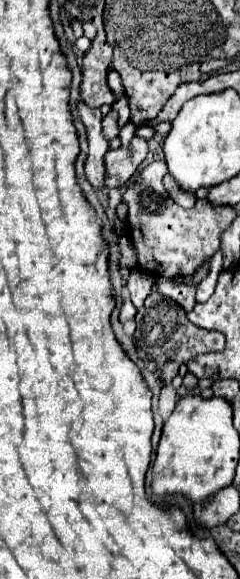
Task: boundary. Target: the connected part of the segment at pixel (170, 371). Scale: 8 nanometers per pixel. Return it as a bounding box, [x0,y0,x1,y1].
[134,291,224,385]

